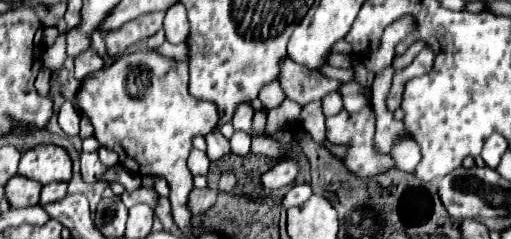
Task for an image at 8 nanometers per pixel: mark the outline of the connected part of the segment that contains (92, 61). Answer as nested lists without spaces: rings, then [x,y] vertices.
[[[86,49],[76,57],[76,79],[82,81],[86,75],[100,71],[102,67],[104,67],[104,59],[94,49]]]

